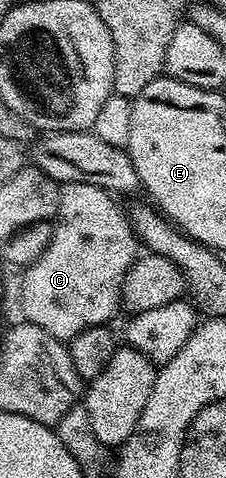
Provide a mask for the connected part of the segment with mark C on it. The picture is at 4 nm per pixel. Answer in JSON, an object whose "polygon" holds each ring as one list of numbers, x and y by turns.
{"polygon":[[89,183,63,184,52,239,44,252,23,268,24,276,18,279,25,320,46,329,55,339,67,341,87,327,111,324,112,314,121,310,124,278,138,258,138,240,132,231,131,218,115,201,109,192]]}

